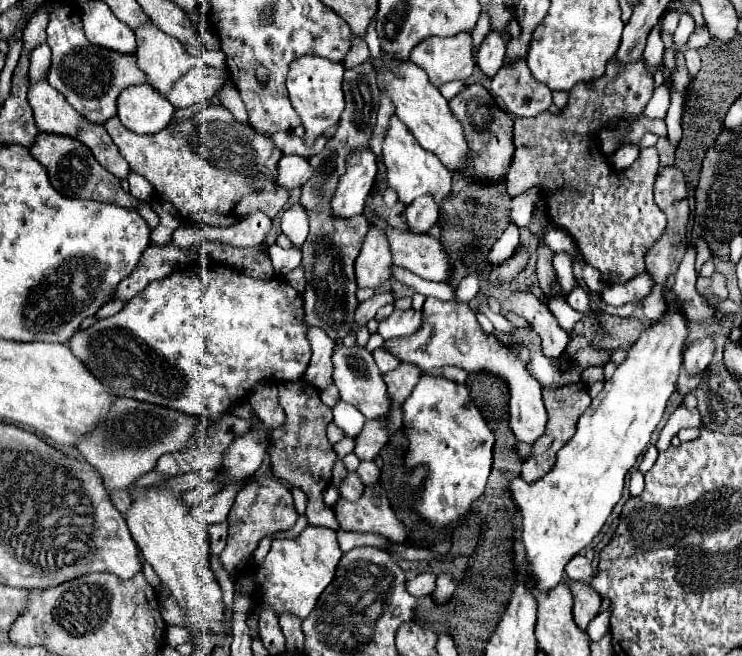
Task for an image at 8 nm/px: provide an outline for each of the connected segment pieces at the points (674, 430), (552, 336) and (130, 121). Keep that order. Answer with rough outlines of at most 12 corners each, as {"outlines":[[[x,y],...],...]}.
{"outlines":[[[678,406],[656,442],[666,450],[682,428],[702,428],[702,416],[696,408]],[[530,292],[502,302],[532,324],[546,358],[558,358],[570,336],[542,298]],[[146,84],[122,90],[118,118],[136,134],[164,130],[174,106]]]}

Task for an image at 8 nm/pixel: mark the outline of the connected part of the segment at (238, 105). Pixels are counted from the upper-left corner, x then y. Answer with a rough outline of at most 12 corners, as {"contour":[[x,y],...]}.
{"contour":[[234,90],[218,94],[220,104],[234,114],[240,124],[248,124],[246,108]]}

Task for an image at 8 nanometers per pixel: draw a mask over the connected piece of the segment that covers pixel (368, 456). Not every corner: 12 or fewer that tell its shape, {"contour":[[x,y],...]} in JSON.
{"contour":[[364,426],[354,454],[360,460],[374,460],[386,446],[378,426]]}

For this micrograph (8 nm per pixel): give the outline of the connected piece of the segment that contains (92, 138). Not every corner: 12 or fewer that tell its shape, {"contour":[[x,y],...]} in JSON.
{"contour":[[46,78],[28,96],[40,132],[84,142],[110,174],[130,166],[104,126],[90,124]]}

